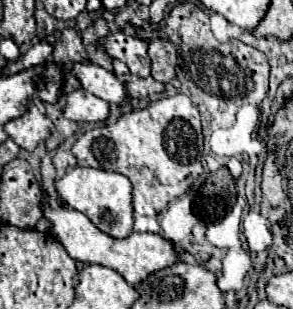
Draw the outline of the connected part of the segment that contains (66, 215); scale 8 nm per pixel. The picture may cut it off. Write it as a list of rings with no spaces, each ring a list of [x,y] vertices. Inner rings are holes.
[[[41,205],[41,211],[43,211],[43,217],[51,223],[51,229],[49,229],[51,237],[65,247],[69,257],[81,263],[97,263],[103,267],[111,267],[133,287],[141,283],[141,279],[145,279],[153,271],[169,267],[177,261],[175,247],[169,241],[165,241],[161,235],[131,233],[127,239],[113,239],[105,235],[103,231],[99,231],[83,213],[67,205]]]

